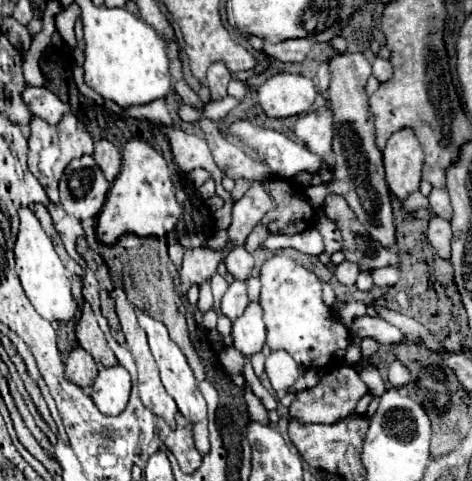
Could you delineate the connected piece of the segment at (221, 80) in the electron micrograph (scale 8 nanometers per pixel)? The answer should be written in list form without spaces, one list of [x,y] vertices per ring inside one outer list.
[[[214,63],[208,69],[208,87],[210,87],[210,101],[220,101],[226,97],[226,87],[230,81],[230,71],[222,63]]]

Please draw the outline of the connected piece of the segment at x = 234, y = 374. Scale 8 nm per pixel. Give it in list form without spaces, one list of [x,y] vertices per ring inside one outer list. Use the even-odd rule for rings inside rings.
[[[224,347],[220,353],[220,363],[228,371],[230,379],[244,391],[246,379],[244,379],[244,355],[234,347]]]

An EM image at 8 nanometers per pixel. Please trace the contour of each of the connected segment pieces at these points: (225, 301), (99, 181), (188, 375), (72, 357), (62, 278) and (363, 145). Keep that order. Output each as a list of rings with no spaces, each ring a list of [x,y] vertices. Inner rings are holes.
[[[234,281],[234,283],[230,283],[226,295],[222,297],[220,309],[222,309],[222,313],[224,313],[228,319],[234,321],[236,317],[240,317],[240,315],[246,311],[248,303],[250,303],[250,299],[248,299],[248,295],[246,295],[246,285],[244,285],[244,281]]]
[[[90,155],[72,159],[60,179],[60,205],[64,211],[80,221],[100,213],[110,183],[104,179],[100,167]]]
[[[136,309],[138,313],[138,323],[144,327],[146,335],[148,335],[148,345],[152,349],[152,355],[160,367],[160,377],[162,377],[162,385],[164,389],[168,391],[168,395],[176,401],[180,413],[192,423],[192,429],[194,429],[194,443],[196,443],[196,449],[200,455],[206,455],[210,453],[210,441],[208,441],[208,415],[206,415],[206,401],[202,397],[202,393],[198,391],[198,381],[194,379],[192,375],[192,369],[188,367],[180,347],[168,337],[168,331],[166,327],[160,323],[160,321],[154,321],[152,317],[146,317],[140,309]]]
[[[76,347],[66,359],[64,375],[70,383],[74,383],[82,389],[88,389],[94,383],[96,375],[98,375],[98,365],[90,357],[90,353],[86,353],[82,347]]]
[[[22,207],[18,211],[18,215],[20,215],[20,231],[18,231],[14,255],[16,271],[22,281],[22,289],[24,289],[26,297],[30,299],[32,307],[38,311],[38,315],[42,315],[50,323],[66,323],[66,321],[74,319],[74,315],[77,315],[79,311],[78,304],[70,293],[68,271],[64,269],[58,253],[54,251],[50,237],[44,233],[36,215],[28,207]]]
[[[336,53],[328,59],[330,69],[330,87],[324,93],[326,107],[334,119],[334,171],[332,179],[318,187],[306,187],[304,195],[312,207],[322,207],[326,195],[338,193],[342,195],[372,239],[380,241],[384,247],[390,247],[396,239],[396,225],[392,215],[392,199],[388,185],[384,181],[384,165],[382,151],[376,145],[376,129],[374,115],[370,111],[368,95],[364,91],[368,77],[372,75],[372,65],[366,61],[362,53]]]

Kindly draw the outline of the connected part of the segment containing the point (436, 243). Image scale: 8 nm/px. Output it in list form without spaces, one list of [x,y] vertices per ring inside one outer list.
[[[432,217],[428,225],[428,241],[442,259],[450,259],[450,241],[452,241],[450,221]]]

